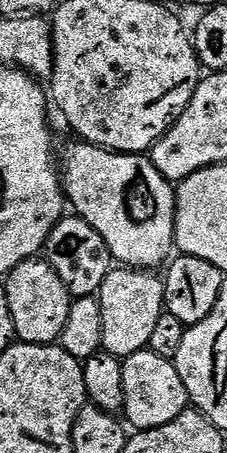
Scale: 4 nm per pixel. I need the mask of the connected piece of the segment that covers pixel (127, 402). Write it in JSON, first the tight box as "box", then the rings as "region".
{"box":[122,348,190,431],"region":[[[149,348],[123,358],[122,387],[122,413],[127,424],[136,431],[166,427],[166,423],[174,423],[174,419],[178,419],[178,415],[182,415],[190,407],[186,383],[182,383],[182,375],[178,375],[175,360],[154,355]]]}

